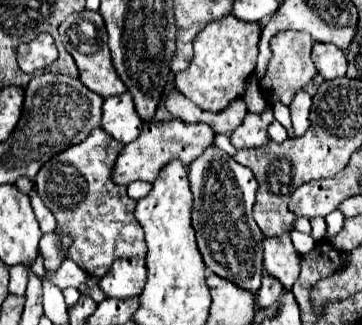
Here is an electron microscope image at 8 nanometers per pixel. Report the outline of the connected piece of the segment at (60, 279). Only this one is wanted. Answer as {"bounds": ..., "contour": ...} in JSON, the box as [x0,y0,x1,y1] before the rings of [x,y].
{"bounds":[44,258,90,290],"contour":[[[66,258],[56,270],[46,270],[44,280],[50,280],[60,290],[64,290],[64,288],[76,288],[76,290],[80,290],[80,286],[88,284],[90,276],[84,270],[80,270],[76,262],[72,262],[70,258]]]}

